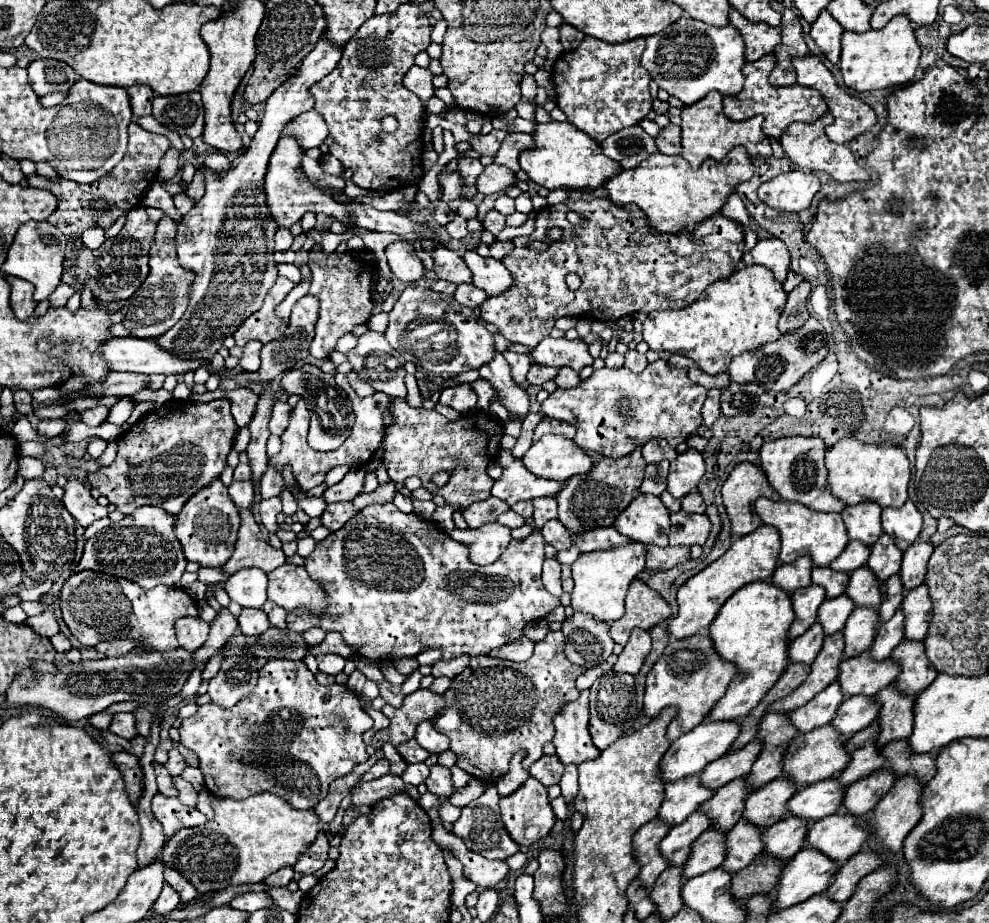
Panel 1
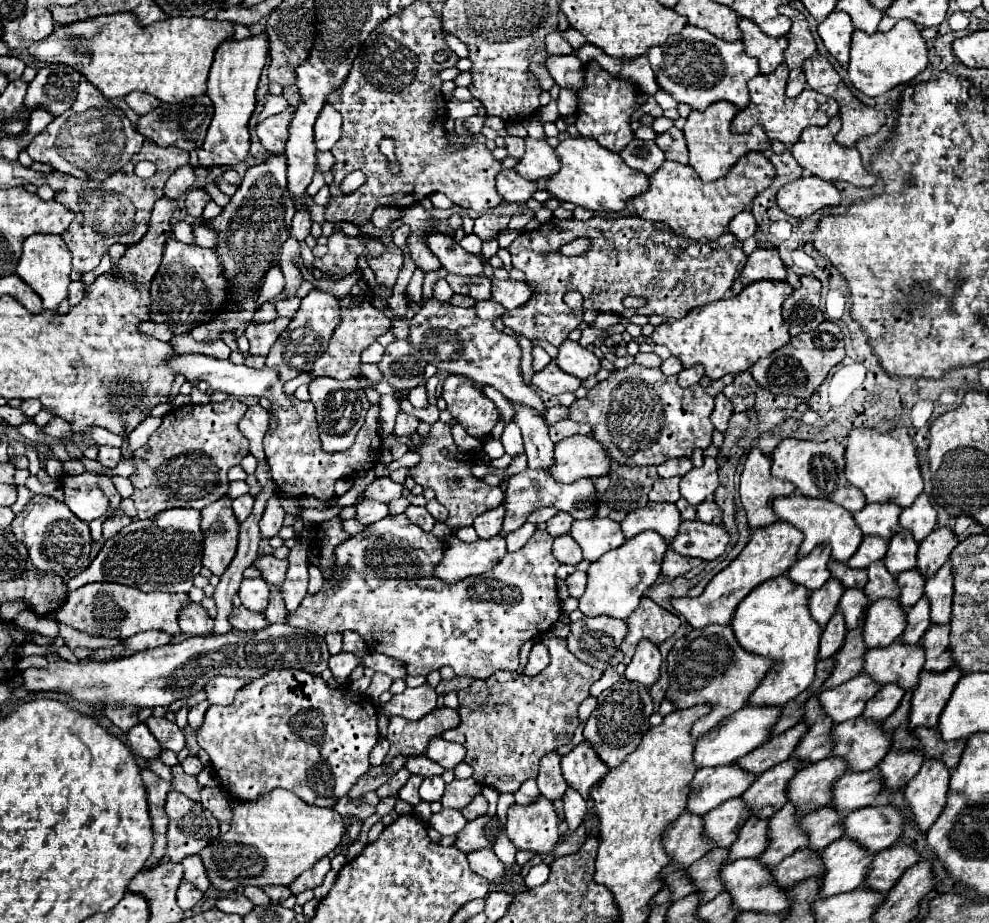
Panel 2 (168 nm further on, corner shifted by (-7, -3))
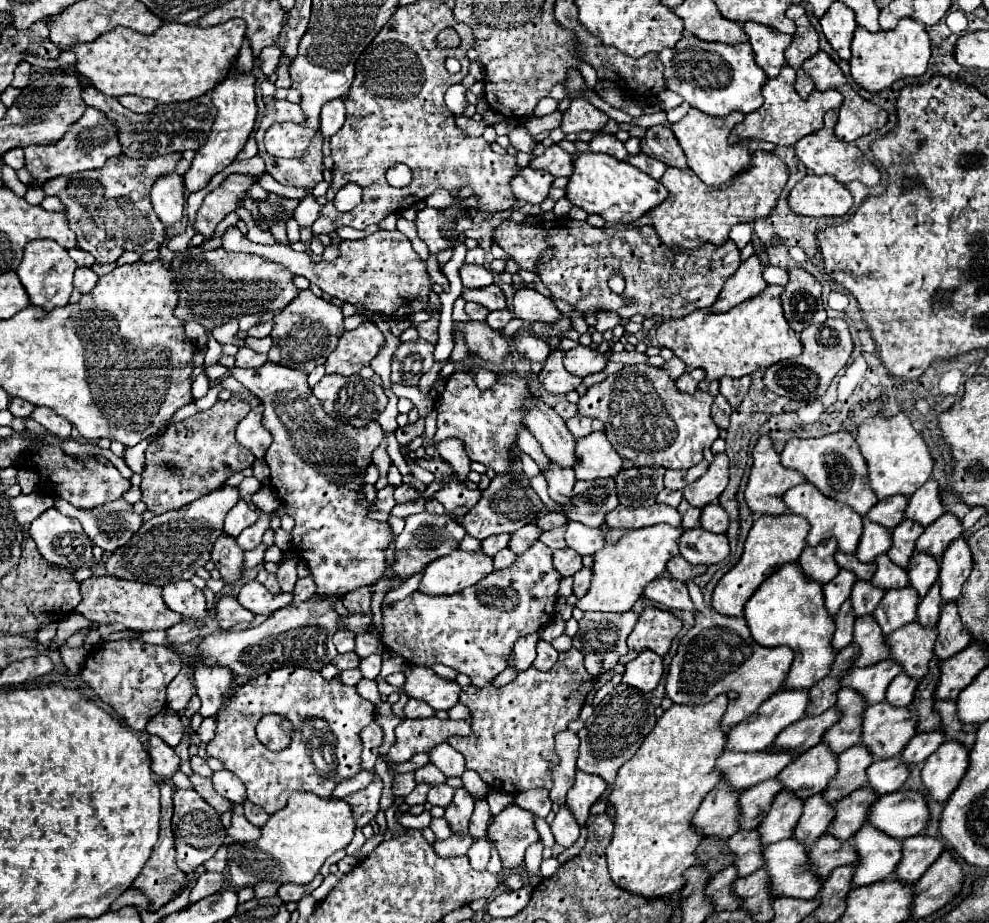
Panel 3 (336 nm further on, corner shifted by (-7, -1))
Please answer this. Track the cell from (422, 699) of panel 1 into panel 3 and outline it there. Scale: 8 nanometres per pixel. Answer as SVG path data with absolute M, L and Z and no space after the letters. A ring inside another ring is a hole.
M403 719L395 729L395 745L389 749L391 763L409 761L415 753L431 751L435 745L447 741L451 735L469 735L469 721L453 721L453 719Z

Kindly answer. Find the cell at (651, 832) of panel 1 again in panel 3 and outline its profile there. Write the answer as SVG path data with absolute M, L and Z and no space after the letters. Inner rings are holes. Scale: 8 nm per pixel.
M717 783L693 815L693 829L703 837L717 837L723 841L737 833L737 795L739 793L729 789L725 783Z

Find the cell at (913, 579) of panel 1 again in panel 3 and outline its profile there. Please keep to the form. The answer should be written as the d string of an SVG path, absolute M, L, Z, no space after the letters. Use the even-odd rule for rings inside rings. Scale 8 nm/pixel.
M945 513L943 517L939 517L933 525L929 525L923 535L917 539L917 545L915 549L921 553L929 553L931 557L939 559L947 545L951 545L951 541L955 541L957 537L963 535L963 527L961 527L961 521L951 515L951 513Z

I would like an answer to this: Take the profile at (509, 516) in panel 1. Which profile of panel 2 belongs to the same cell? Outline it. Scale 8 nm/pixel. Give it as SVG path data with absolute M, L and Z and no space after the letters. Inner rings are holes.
M525 523L525 527L521 527L521 531L515 531L513 535L507 535L505 537L505 543L507 543L507 551L517 551L525 541L529 541L529 537L537 531L537 527L533 523Z

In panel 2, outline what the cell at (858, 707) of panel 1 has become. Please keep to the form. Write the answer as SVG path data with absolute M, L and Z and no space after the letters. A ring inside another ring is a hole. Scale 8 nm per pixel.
M883 685L883 689L875 695L875 699L867 703L863 715L873 721L885 721L897 709L903 695L905 691L899 685Z

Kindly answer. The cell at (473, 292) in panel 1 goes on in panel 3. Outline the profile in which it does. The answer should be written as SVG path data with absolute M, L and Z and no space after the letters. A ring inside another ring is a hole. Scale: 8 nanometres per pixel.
M499 309L499 311L491 311L491 313L487 315L487 323L489 323L493 329L503 329L511 317L513 317L513 313L511 313L509 309Z

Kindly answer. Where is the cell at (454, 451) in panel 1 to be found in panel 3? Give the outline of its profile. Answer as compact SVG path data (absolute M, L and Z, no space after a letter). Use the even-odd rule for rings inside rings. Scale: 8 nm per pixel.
M455 477L443 479L441 489L433 495L433 499L437 499L439 503L443 503L445 511L447 511L455 521L459 521L459 517L455 515L455 509L465 507L465 509L469 511L469 509L473 509L473 505L479 501L479 497L481 497L481 491L479 491L479 489L471 491L471 489L467 489L463 483L457 483Z

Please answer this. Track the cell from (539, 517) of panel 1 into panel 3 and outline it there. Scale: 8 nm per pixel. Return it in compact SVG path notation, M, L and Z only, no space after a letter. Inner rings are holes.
M565 525L555 527L555 529L551 529L551 531L543 531L543 535L541 535L539 539L541 539L547 547L551 547L551 549L563 549L563 547L567 547L563 535L565 535Z

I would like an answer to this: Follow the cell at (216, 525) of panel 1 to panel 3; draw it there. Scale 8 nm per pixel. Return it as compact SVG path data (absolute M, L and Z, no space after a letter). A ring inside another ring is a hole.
M221 533L221 537L217 537L217 541L213 545L211 559L215 563L215 569L219 569L225 583L235 583L243 575L243 571L241 571L243 551L239 549L235 537Z

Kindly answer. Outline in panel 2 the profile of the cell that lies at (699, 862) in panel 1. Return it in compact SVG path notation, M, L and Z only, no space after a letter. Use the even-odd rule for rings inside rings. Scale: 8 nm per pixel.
M751 817L739 831L739 839L731 845L729 861L743 857L759 857L769 847L769 819Z

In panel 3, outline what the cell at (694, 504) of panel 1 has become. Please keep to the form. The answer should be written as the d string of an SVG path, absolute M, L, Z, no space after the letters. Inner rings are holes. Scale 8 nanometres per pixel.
M709 503L701 509L701 527L713 533L725 533L729 527L729 517L719 503Z

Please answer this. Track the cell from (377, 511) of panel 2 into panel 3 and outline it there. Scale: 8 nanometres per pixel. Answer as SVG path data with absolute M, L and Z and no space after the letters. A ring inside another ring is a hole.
M387 485L387 487L383 487L381 491L377 491L377 499L375 499L375 503L373 503L373 507L375 507L377 511L391 513L391 509L393 509L393 505L395 505L393 489L395 489L393 485Z

